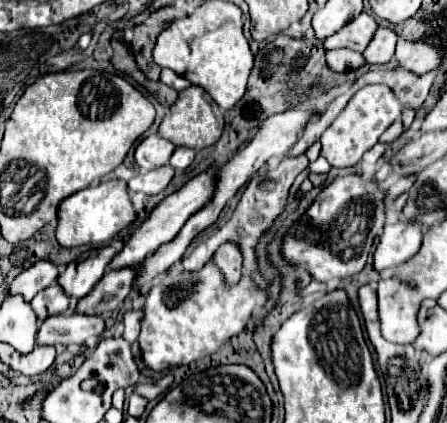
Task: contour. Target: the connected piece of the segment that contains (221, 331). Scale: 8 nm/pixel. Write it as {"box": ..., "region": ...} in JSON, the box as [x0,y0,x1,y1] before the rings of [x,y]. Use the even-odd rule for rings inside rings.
{"box":[139,262,265,372],"region":[[[177,262],[159,274],[159,278],[153,278],[153,288],[145,300],[145,320],[139,334],[143,362],[151,370],[163,372],[207,358],[217,352],[225,340],[239,334],[253,308],[261,308],[263,302],[265,292],[259,290],[249,276],[243,276],[233,288],[225,288],[223,276],[213,262],[207,262],[199,272],[181,272],[181,264]]]}

